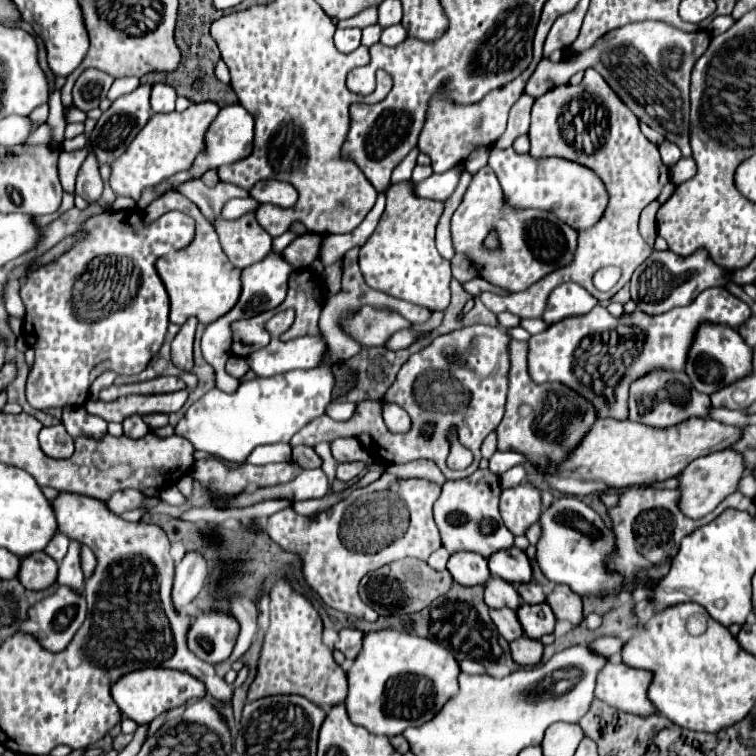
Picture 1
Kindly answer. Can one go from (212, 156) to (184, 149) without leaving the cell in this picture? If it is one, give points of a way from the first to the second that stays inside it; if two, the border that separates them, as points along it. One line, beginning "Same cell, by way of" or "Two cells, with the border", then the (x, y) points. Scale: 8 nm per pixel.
Two cells, with the border (163, 183), (179, 173), (194, 168), (197, 157), (205, 150), (206, 130), (209, 130), (211, 123), (217, 117)

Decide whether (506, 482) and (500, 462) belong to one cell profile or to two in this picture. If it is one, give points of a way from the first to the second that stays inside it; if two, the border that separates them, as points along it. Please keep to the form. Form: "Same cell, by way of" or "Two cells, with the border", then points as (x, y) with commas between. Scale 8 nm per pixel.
Two cells, with the border (500, 476), (503, 473), (506, 473), (509, 469), (511, 469), (511, 467), (516, 467), (517, 465), (527, 466)

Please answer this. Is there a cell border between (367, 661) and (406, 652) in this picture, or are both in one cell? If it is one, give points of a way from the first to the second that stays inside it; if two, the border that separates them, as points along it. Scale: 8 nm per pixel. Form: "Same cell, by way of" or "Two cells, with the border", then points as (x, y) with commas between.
Same cell, by way of (369, 664)

